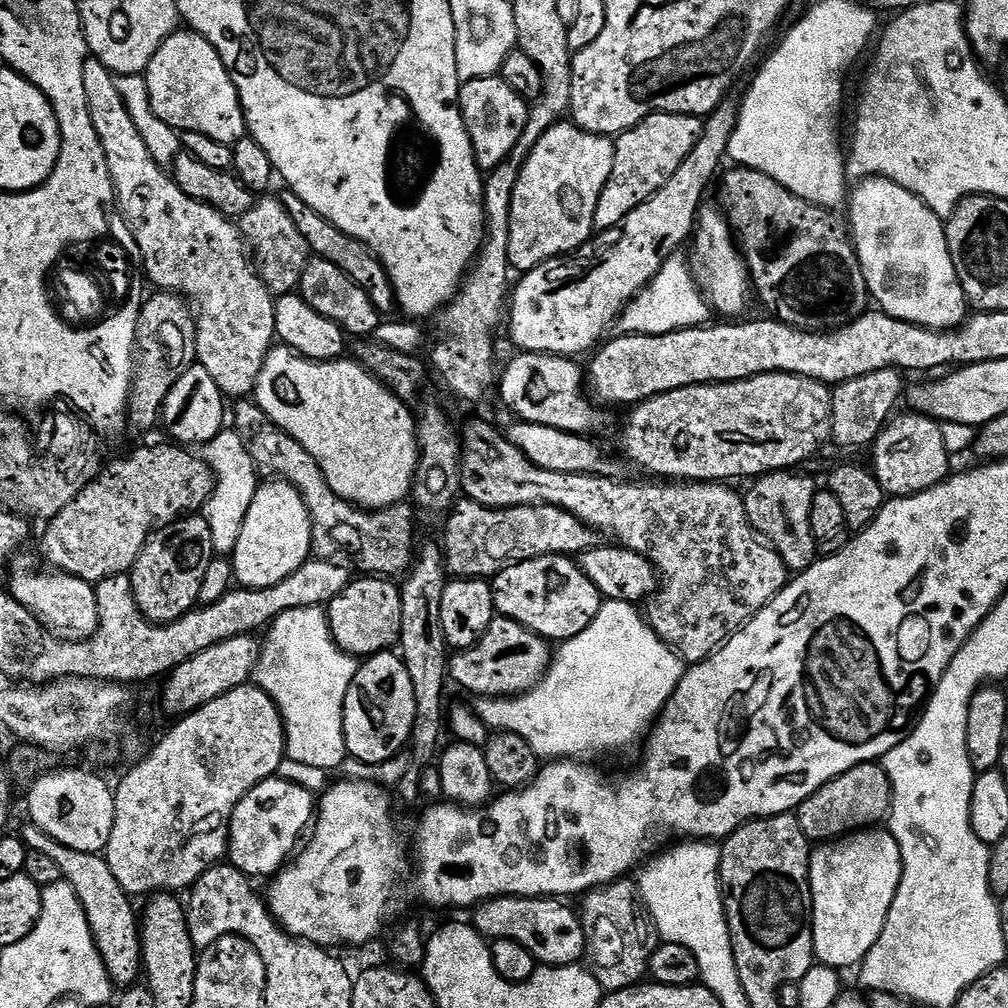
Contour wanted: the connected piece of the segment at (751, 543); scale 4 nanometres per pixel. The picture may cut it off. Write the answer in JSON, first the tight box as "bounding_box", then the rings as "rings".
{"bounding_box":[460,420,790,665],"rings":[[[472,420],[469,422],[465,428],[462,428],[462,455],[461,455],[461,462],[460,462],[460,484],[463,495],[472,501],[478,502],[480,505],[486,505],[487,508],[517,508],[518,506],[530,506],[531,504],[553,504],[554,506],[558,506],[562,510],[566,510],[570,514],[574,514],[578,517],[578,519],[587,524],[589,528],[603,534],[605,537],[608,536],[616,536],[615,543],[622,548],[629,548],[630,550],[634,550],[638,554],[642,554],[645,556],[649,562],[656,568],[657,573],[660,577],[660,587],[656,589],[655,596],[652,597],[651,600],[647,601],[646,604],[646,619],[648,625],[650,625],[653,630],[656,631],[658,634],[658,638],[662,638],[662,642],[666,642],[671,648],[675,648],[677,652],[680,653],[681,660],[687,662],[689,665],[700,664],[706,658],[710,658],[718,649],[722,647],[724,643],[728,641],[730,637],[732,637],[735,632],[739,628],[743,628],[745,624],[749,624],[754,617],[756,617],[762,609],[765,608],[767,604],[770,603],[777,594],[781,592],[781,590],[788,585],[788,581],[790,579],[790,573],[788,567],[784,565],[782,562],[782,558],[777,552],[774,551],[771,544],[768,543],[767,540],[763,539],[759,532],[754,530],[754,526],[750,522],[750,518],[748,517],[748,511],[746,510],[746,506],[744,505],[744,498],[743,495],[738,491],[735,492],[735,487],[729,486],[727,483],[724,482],[652,482],[656,484],[619,484],[621,481],[619,479],[610,477],[610,476],[583,476],[582,474],[578,474],[575,472],[574,474],[558,474],[557,471],[548,471],[542,470],[541,467],[534,466],[529,459],[526,458],[524,454],[516,446],[514,446],[507,438],[507,435],[503,431],[500,432],[498,429],[495,428],[494,425],[491,424],[488,420]]]}

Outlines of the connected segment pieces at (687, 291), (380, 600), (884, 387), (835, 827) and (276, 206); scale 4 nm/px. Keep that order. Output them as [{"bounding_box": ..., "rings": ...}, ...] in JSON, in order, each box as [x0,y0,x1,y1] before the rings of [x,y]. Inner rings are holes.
[{"bounding_box":[618,255,710,336],"rings":[[[683,255],[672,256],[662,270],[642,289],[621,312],[618,328],[621,333],[637,336],[670,334],[683,328],[699,328],[709,323],[710,305],[694,275],[693,269],[683,260]]]},{"bounding_box":[326,574,402,658],"rings":[[[367,574],[349,579],[342,594],[335,596],[326,605],[330,634],[340,649],[357,658],[376,656],[379,652],[395,649],[402,634],[402,606],[399,583],[382,576]]]},{"bounding_box":[831,368,906,448],"rings":[[[887,368],[832,388],[831,443],[844,448],[864,448],[876,443],[885,424],[893,419],[896,403],[901,403],[906,392],[905,377],[897,369]],[[893,411],[893,412],[892,412]]]},{"bounding_box":[795,762,891,842],"rings":[[[873,762],[859,764],[846,770],[846,774],[834,778],[817,792],[810,794],[810,798],[801,802],[795,818],[808,841],[827,842],[838,840],[841,836],[847,836],[853,832],[883,825],[891,811],[890,778],[886,774],[883,763]]]},{"bounding_box":[238,194,310,297],"rings":[[[272,194],[261,195],[256,201],[256,207],[239,217],[238,227],[251,243],[252,240],[256,243],[254,264],[273,297],[295,293],[299,289],[302,270],[306,270],[310,253],[306,238],[302,230],[294,226],[294,218],[290,218],[283,199],[276,197],[275,200]]]}]

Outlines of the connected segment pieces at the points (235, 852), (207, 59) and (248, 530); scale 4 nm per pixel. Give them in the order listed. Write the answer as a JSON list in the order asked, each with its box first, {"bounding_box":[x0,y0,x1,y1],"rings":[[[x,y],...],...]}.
[{"bounding_box":[227,774,318,878],"rings":[[[278,774],[269,780],[258,782],[258,786],[254,786],[254,790],[247,792],[242,802],[238,802],[238,806],[234,806],[234,814],[228,819],[227,863],[233,864],[239,872],[250,878],[275,876],[285,864],[293,859],[294,853],[301,847],[300,839],[303,836],[305,839],[306,833],[313,827],[317,811],[318,804],[313,793],[308,792],[302,786],[294,786],[294,782],[286,782]]]},{"bounding_box":[143,30,246,144],"rings":[[[178,30],[162,46],[158,46],[158,54],[150,58],[148,71],[143,73],[146,86],[150,90],[150,106],[154,106],[154,114],[162,118],[171,128],[180,132],[197,132],[214,138],[214,142],[237,144],[246,135],[244,111],[240,105],[240,95],[214,46],[204,36],[191,30]]]},{"bounding_box":[230,478,312,588],"rings":[[[283,478],[261,483],[250,510],[246,510],[238,546],[234,546],[230,557],[235,583],[242,588],[274,586],[294,574],[312,555],[312,519],[300,491]]]}]

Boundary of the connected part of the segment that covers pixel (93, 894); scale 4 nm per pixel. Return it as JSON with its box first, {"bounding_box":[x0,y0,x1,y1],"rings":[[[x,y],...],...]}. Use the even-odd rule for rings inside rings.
{"bounding_box":[22,826,142,986],"rings":[[[28,826],[22,832],[22,839],[34,852],[47,854],[58,862],[60,875],[67,880],[78,894],[82,906],[86,910],[86,922],[90,926],[90,934],[96,943],[98,954],[106,966],[108,976],[113,985],[132,986],[137,983],[142,972],[140,959],[140,928],[138,927],[138,912],[132,909],[133,897],[118,886],[118,880],[110,874],[110,866],[103,855],[94,852],[74,850],[70,846],[62,846],[54,838],[35,826]]]}

